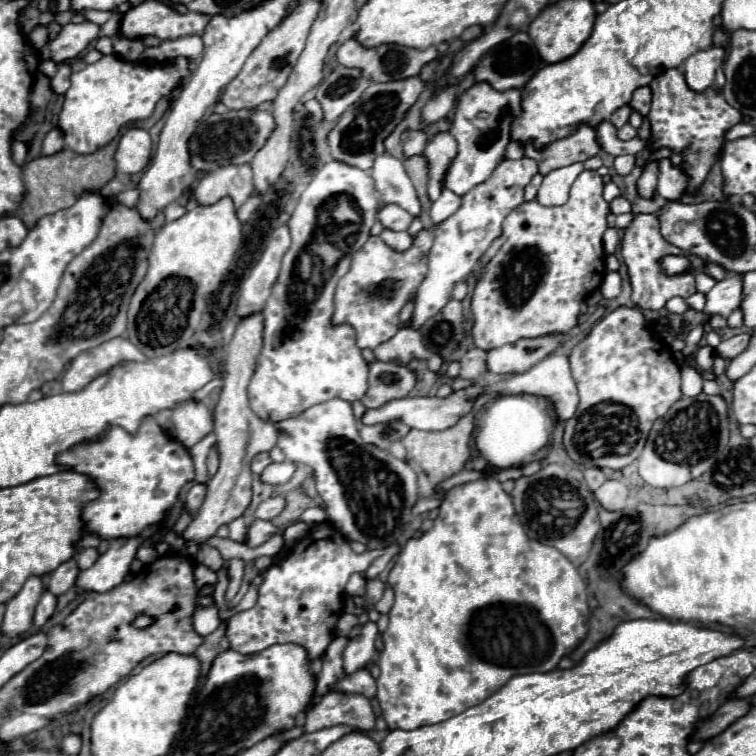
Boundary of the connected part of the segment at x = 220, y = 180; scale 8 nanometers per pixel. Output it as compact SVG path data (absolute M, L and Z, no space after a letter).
M250 164L242 166L220 166L218 170L208 172L196 186L194 198L198 204L210 206L224 196L230 196L234 204L240 208L246 198L254 192L252 184L252 168Z

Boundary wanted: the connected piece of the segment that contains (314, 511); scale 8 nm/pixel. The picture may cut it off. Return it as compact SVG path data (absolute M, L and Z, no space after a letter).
M314 506L314 508L308 508L308 510L306 510L298 520L304 520L306 524L316 526L316 524L326 522L326 512L324 512L320 506Z

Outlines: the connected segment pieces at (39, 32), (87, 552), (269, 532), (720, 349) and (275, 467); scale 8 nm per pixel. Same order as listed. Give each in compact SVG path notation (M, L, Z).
M36 26L36 28L28 34L28 40L30 40L30 44L32 44L36 50L40 50L40 48L48 42L48 32L46 32L46 26Z
M84 548L84 550L80 550L80 552L76 554L76 562L78 562L80 570L90 568L96 560L98 560L98 550L96 550L96 548Z
M254 520L248 528L248 546L256 548L260 544L264 544L266 540L270 540L270 536L274 536L278 532L278 526L274 526L268 520Z
M738 334L738 336L732 336L728 340L722 340L714 348L714 354L724 358L724 360L732 360L732 358L736 358L748 346L748 340L750 340L750 334Z
M272 462L260 476L268 484L286 484L292 474L294 474L294 464L292 462L280 462L280 464Z

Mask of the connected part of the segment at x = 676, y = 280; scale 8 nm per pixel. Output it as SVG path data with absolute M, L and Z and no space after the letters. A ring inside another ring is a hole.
M654 214L634 216L632 224L626 228L624 238L622 238L622 258L628 266L628 276L630 277L630 284L632 284L631 299L635 306L638 305L642 310L660 310L660 308L664 308L664 304L672 296L688 298L690 294L696 292L692 274L680 274L680 276L662 274L658 262L666 254L682 254L682 250L676 246L670 246L662 238L660 226L658 226L658 216L654 216Z

